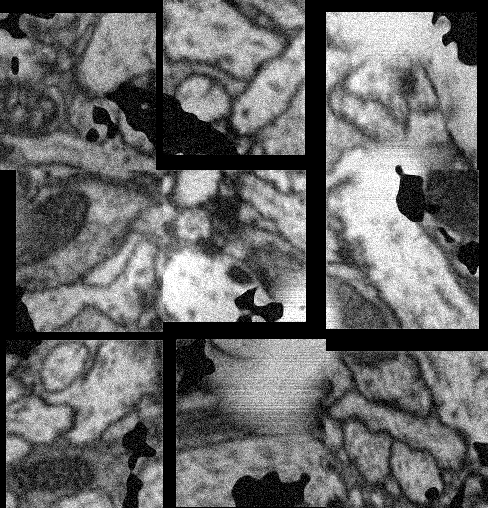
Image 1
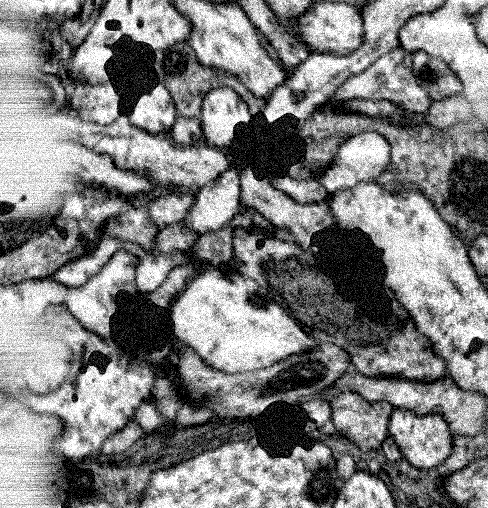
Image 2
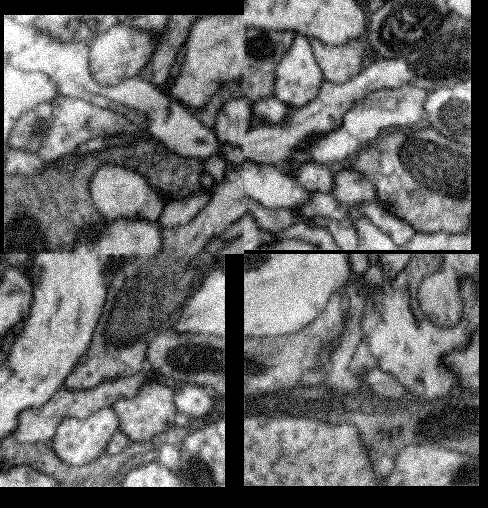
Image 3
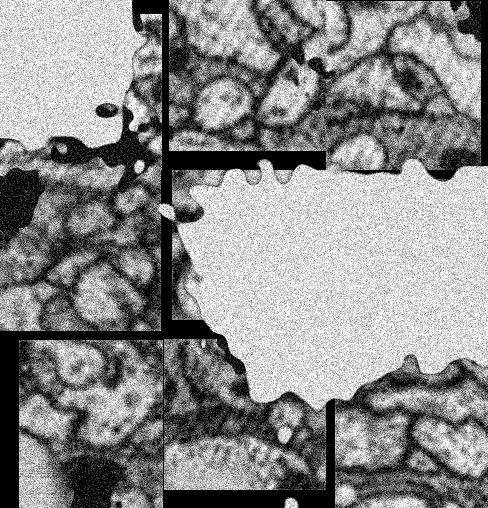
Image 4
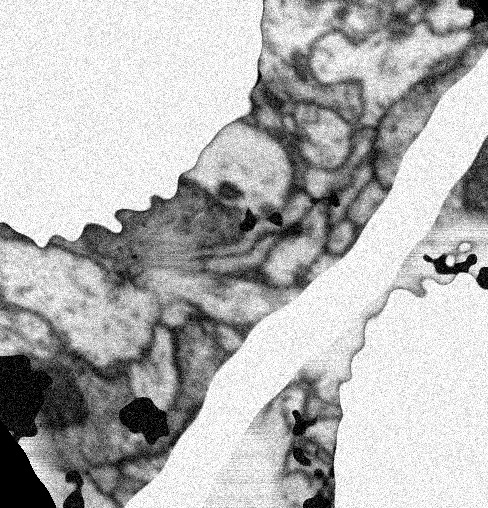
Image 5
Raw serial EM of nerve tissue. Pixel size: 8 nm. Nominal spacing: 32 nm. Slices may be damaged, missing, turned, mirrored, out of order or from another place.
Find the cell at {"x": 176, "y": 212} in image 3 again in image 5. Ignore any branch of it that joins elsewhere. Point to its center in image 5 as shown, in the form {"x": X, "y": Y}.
{"x": 176, "y": 314}

